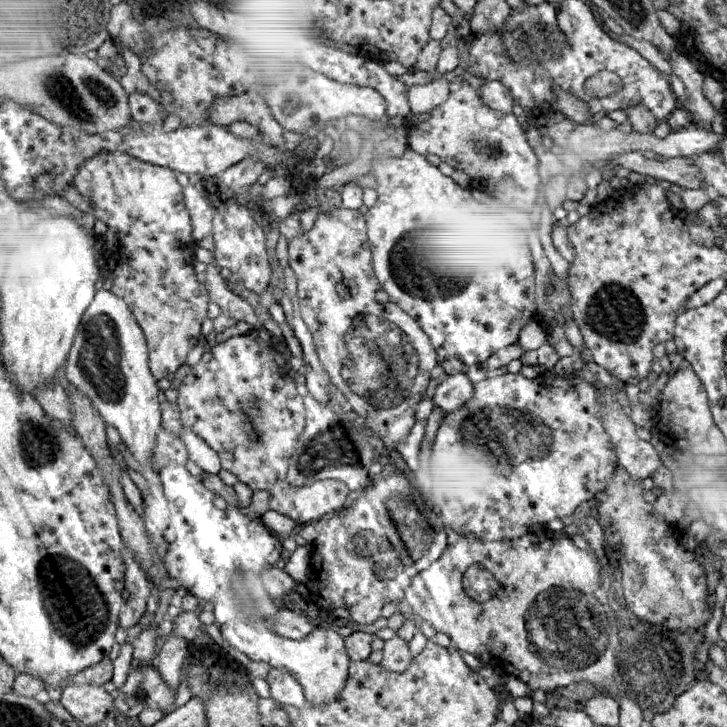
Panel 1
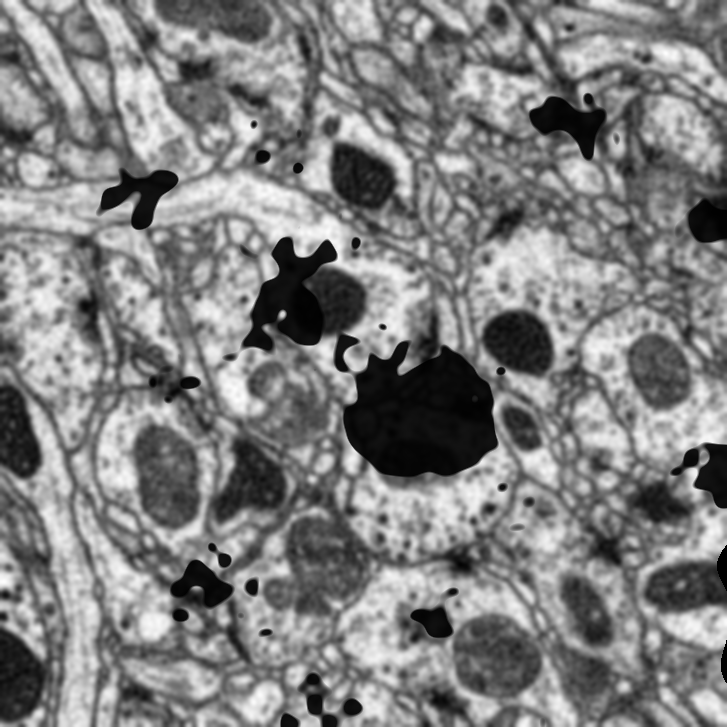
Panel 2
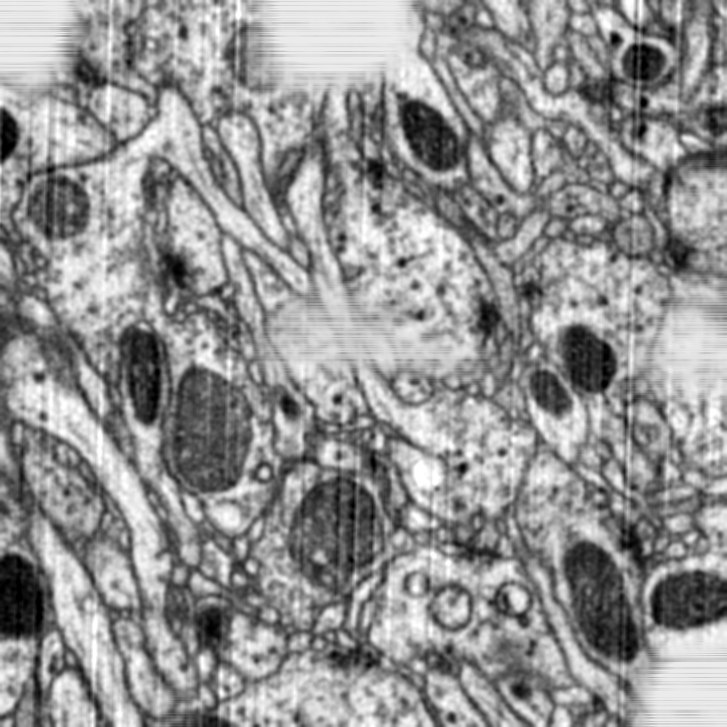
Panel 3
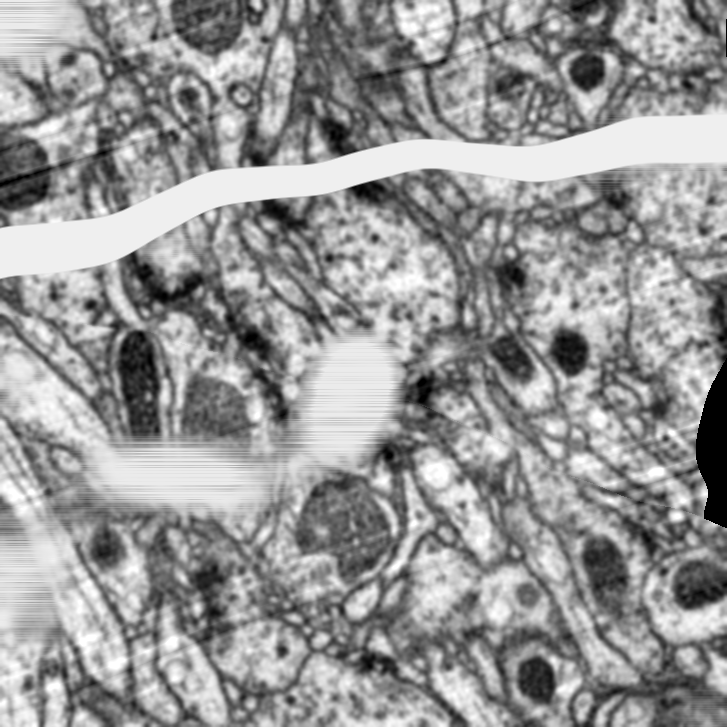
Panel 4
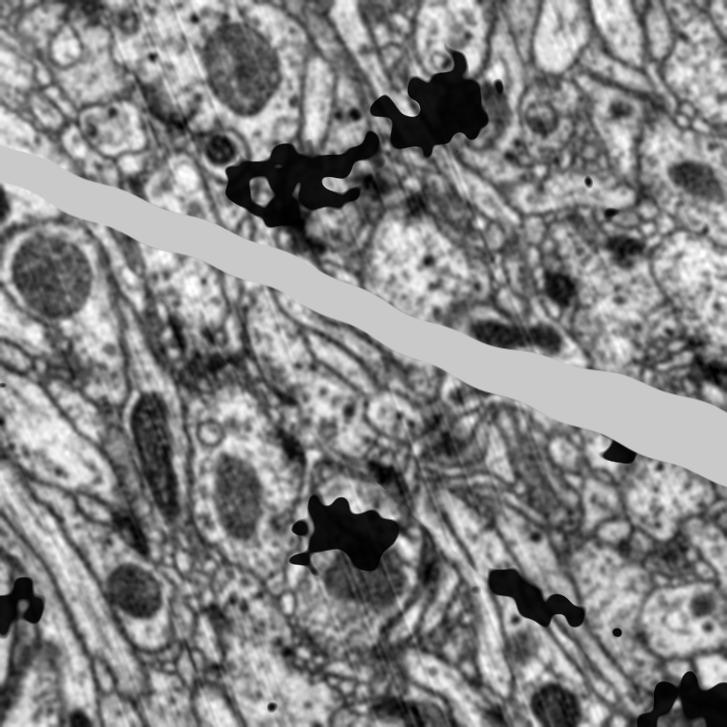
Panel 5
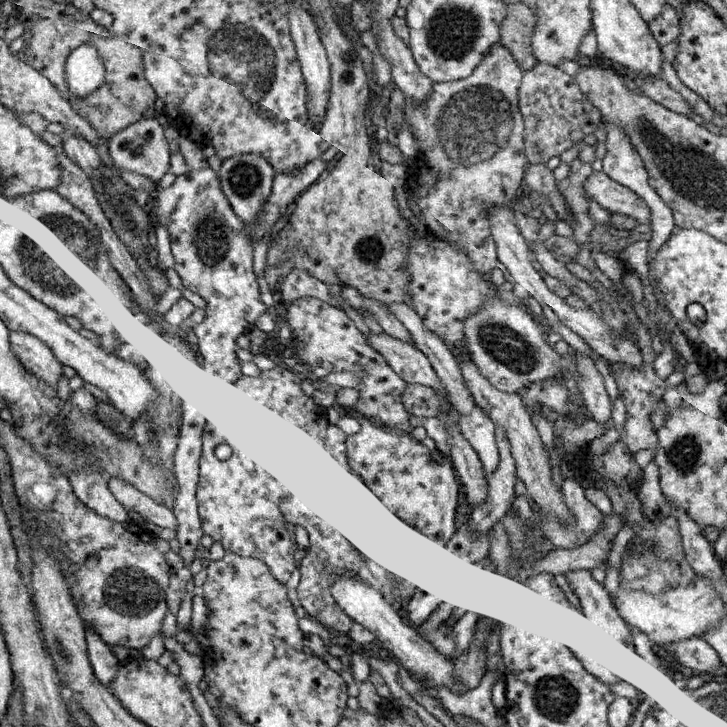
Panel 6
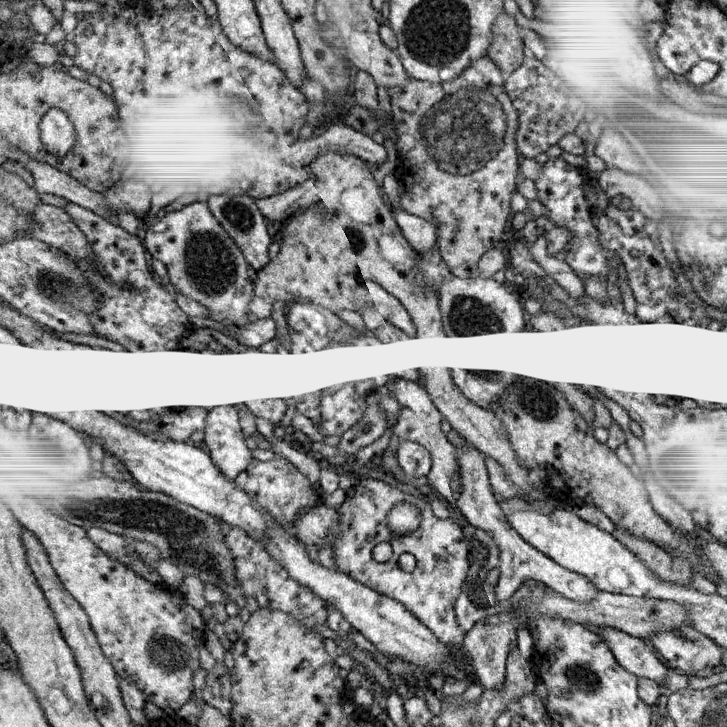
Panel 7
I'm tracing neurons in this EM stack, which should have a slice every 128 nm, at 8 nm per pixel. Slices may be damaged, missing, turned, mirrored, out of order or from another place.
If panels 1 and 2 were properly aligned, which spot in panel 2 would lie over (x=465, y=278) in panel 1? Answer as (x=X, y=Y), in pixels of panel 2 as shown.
(x=362, y=314)

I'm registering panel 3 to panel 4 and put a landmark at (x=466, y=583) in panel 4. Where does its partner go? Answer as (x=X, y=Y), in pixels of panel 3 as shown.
(x=454, y=586)

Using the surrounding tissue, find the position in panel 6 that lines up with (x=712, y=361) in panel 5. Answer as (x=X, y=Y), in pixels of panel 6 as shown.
(x=706, y=375)

